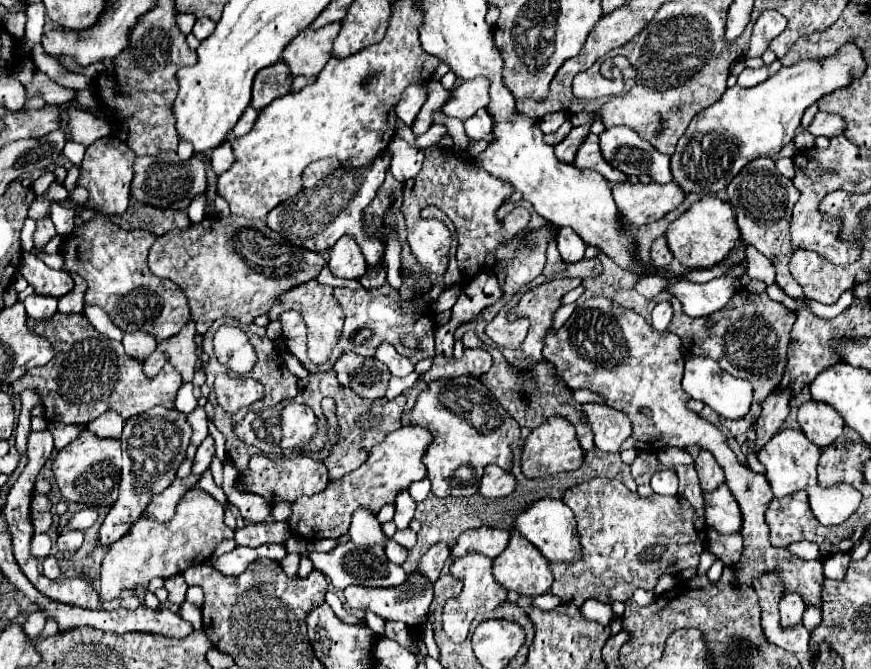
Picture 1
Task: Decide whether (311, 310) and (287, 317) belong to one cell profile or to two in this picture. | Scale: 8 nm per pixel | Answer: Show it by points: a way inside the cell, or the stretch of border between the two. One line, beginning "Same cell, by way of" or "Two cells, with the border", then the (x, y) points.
Two cells, with the border (279, 320), (279, 317), (284, 312), (290, 310), (295, 310), (302, 315), (303, 321), (307, 326), (310, 360), (317, 366), (323, 366)

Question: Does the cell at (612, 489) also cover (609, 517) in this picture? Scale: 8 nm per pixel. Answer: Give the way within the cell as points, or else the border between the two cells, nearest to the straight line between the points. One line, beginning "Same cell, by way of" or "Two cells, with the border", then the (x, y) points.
Same cell, by way of (611, 503)

